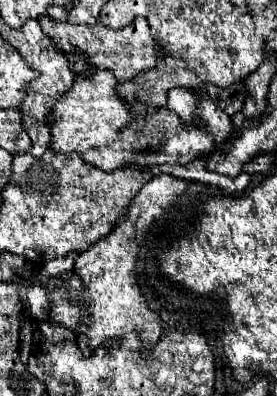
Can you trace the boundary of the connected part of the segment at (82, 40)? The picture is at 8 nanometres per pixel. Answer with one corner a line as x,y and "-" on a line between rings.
42,16
40,18
40,26
42,26
44,34
50,36
52,42
64,54
68,54
72,50
72,46
76,46
76,48
80,48
88,56
88,60
96,68
108,68
108,70
112,70
114,76
120,82
132,80
136,74
154,68
156,62
158,62
158,48
160,48
160,44
152,36
146,19
141,16
136,17
132,24
128,24
124,28
118,28
118,30
104,28
100,23
94,24
94,26
76,26
76,24
54,20
50,16

